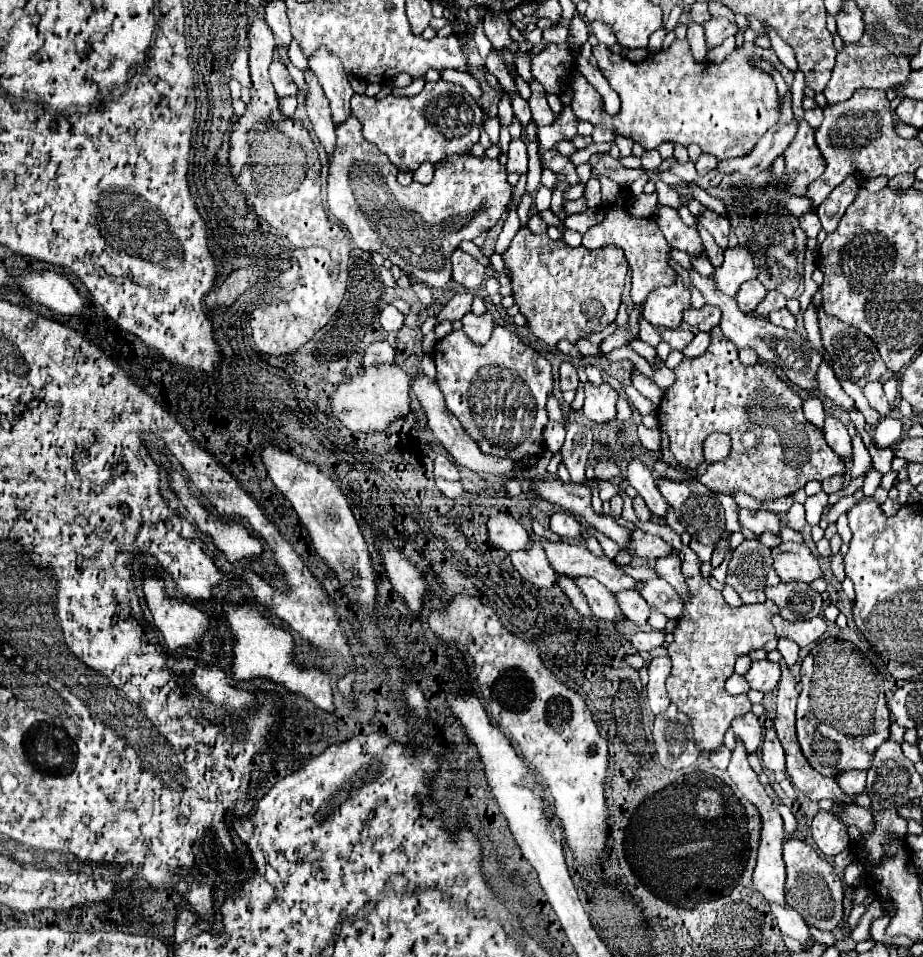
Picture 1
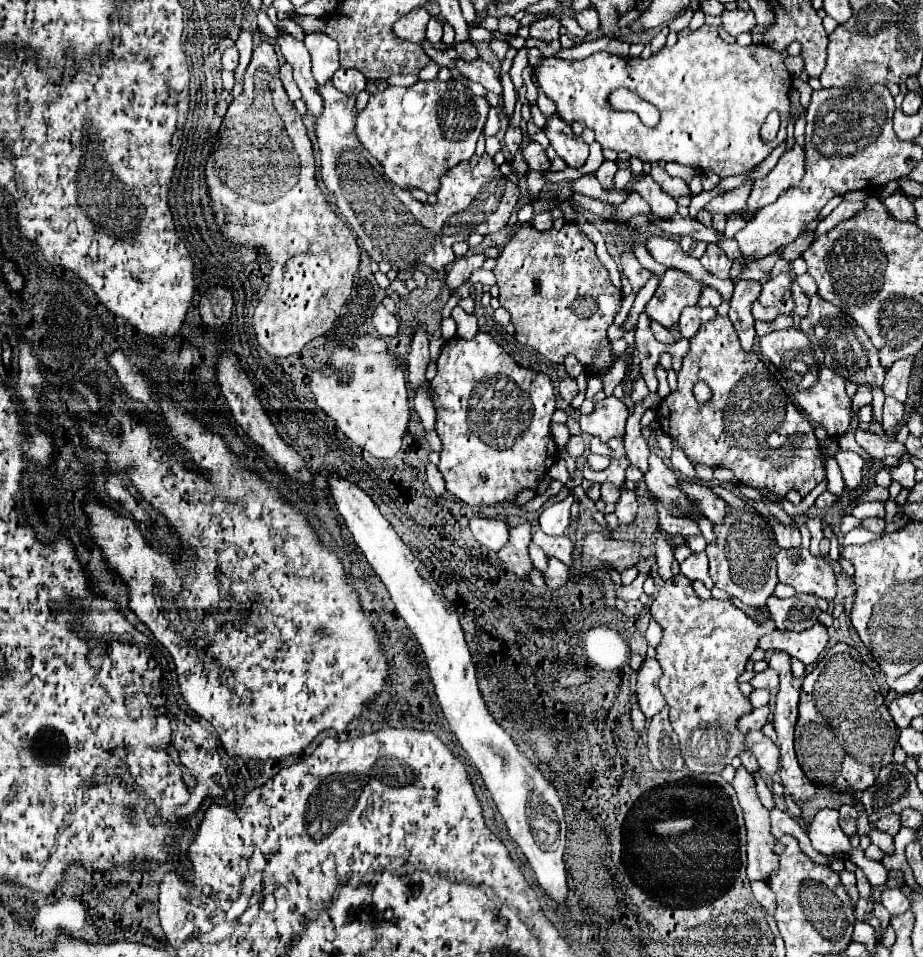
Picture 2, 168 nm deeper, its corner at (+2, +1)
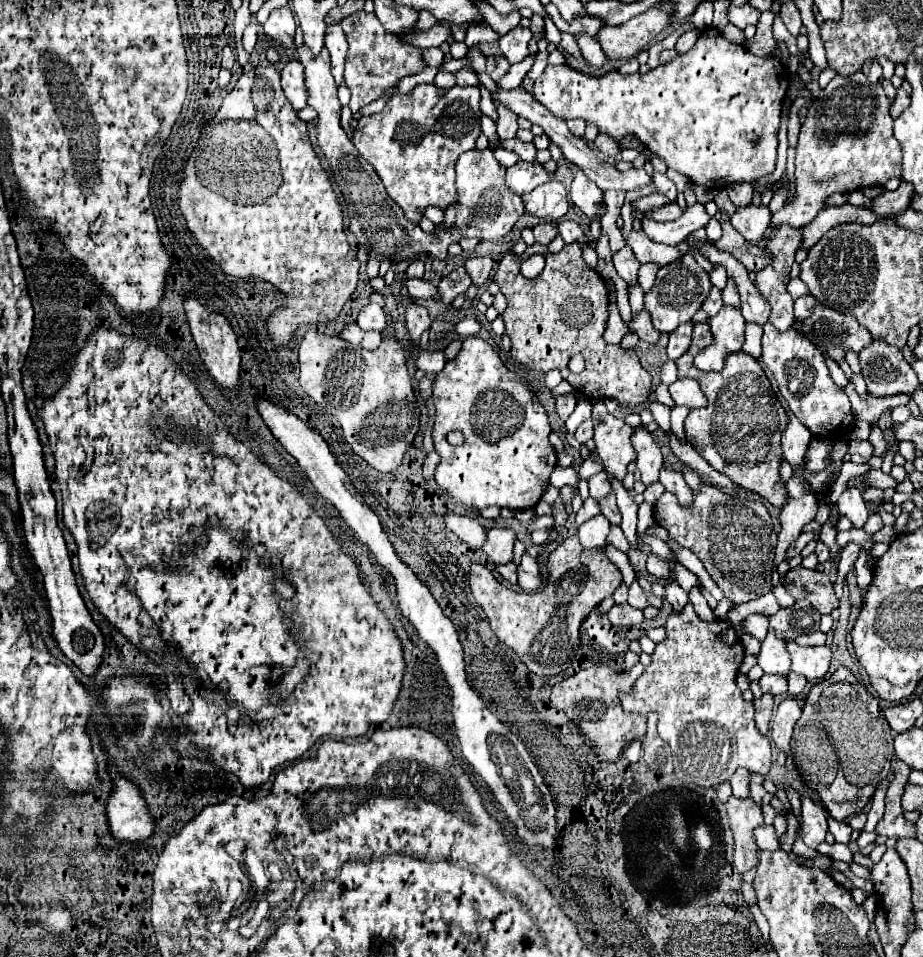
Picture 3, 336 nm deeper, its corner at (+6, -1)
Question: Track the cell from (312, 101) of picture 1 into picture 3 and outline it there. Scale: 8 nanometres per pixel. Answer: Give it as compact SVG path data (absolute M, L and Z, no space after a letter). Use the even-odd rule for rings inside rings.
M280 7L270 11L268 21L264 23L264 31L266 35L276 41L282 43L284 49L294 51L294 31L296 31L296 23L294 23L294 15L290 7Z

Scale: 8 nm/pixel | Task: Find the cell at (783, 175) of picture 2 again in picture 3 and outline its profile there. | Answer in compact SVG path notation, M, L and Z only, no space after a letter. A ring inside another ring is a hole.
M750 205L744 209L738 209L732 217L730 217L732 227L750 243L750 245L758 245L764 239L764 231L770 225L770 209L760 205Z

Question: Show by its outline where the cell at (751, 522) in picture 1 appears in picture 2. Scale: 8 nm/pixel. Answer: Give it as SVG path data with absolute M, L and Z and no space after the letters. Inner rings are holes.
M684 481L684 493L700 505L700 511L712 521L712 523L724 523L728 515L728 503L718 497L706 483L694 483L694 481Z

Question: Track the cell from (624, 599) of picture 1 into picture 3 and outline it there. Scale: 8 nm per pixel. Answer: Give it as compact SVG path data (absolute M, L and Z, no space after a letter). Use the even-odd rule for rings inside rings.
M622 603L622 605L614 605L608 613L608 619L612 625L616 627L638 627L644 617L642 617L642 611L640 609L634 609L630 607L628 603Z

